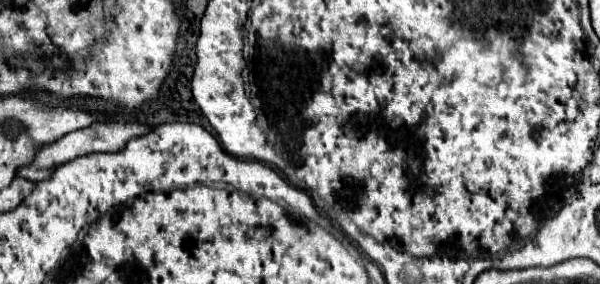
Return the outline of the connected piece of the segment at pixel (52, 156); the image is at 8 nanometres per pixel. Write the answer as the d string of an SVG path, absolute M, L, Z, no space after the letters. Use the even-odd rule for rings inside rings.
M94 123L94 125L88 125L86 129L80 129L80 131L74 131L74 133L68 133L66 137L50 143L50 145L44 145L44 149L36 153L34 161L30 165L24 165L22 169L18 169L18 177L26 177L30 181L42 181L46 177L52 175L52 171L62 165L62 163L68 163L76 157L82 157L82 155L90 155L90 153L114 153L114 151L120 151L124 149L122 145L126 145L132 137L138 137L138 135L144 135L148 133L150 129L146 125L138 125L138 123Z

